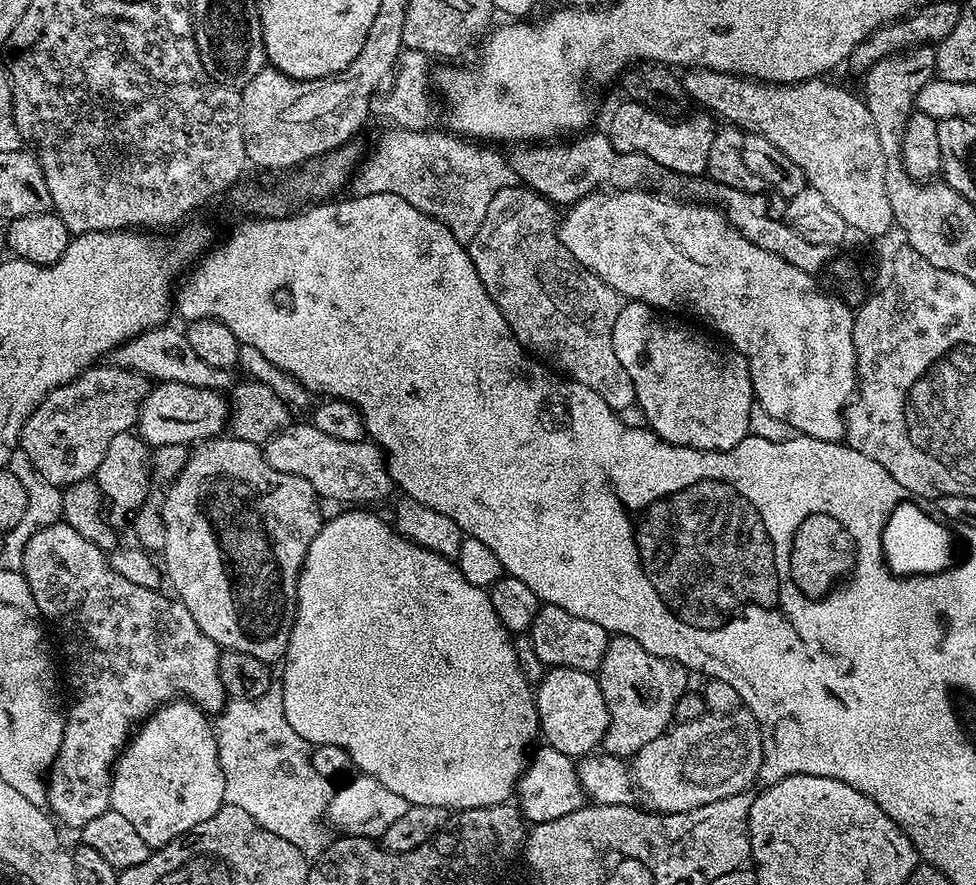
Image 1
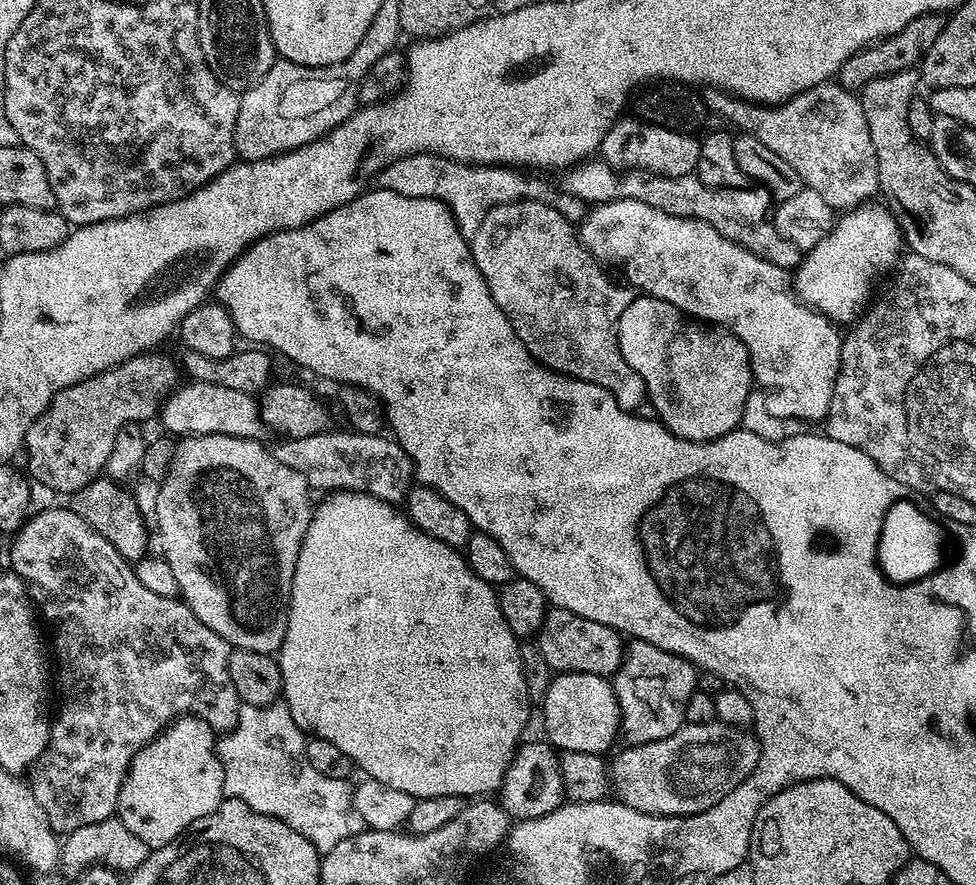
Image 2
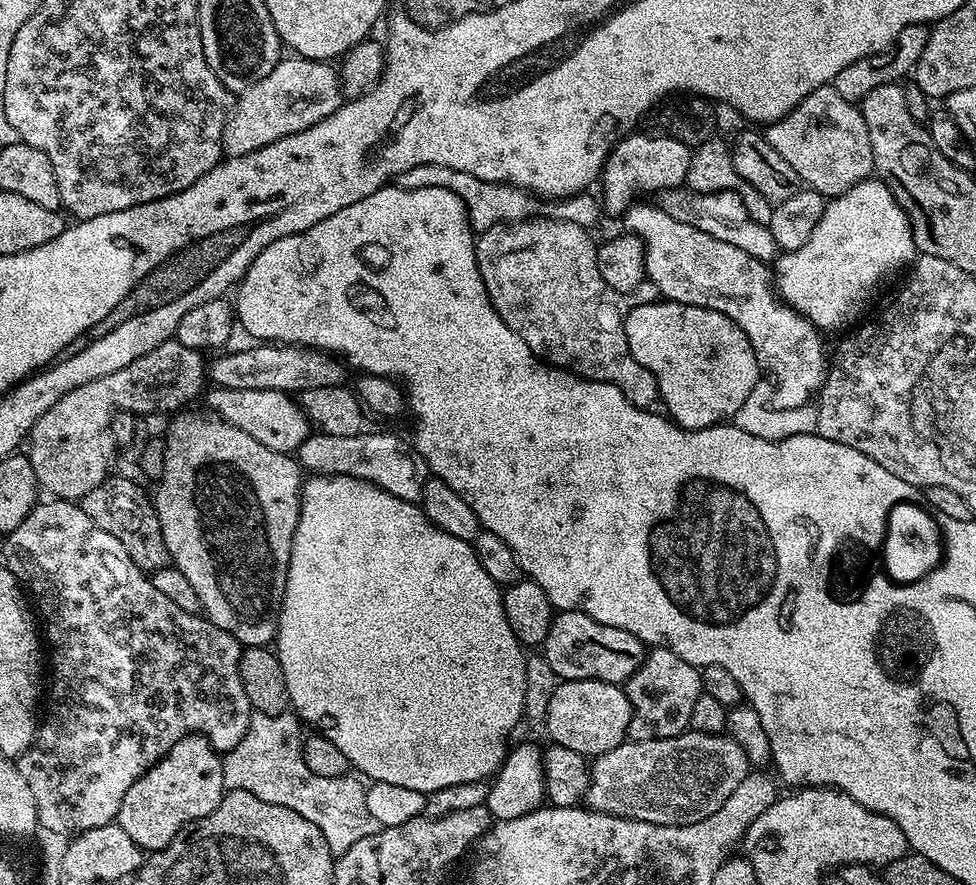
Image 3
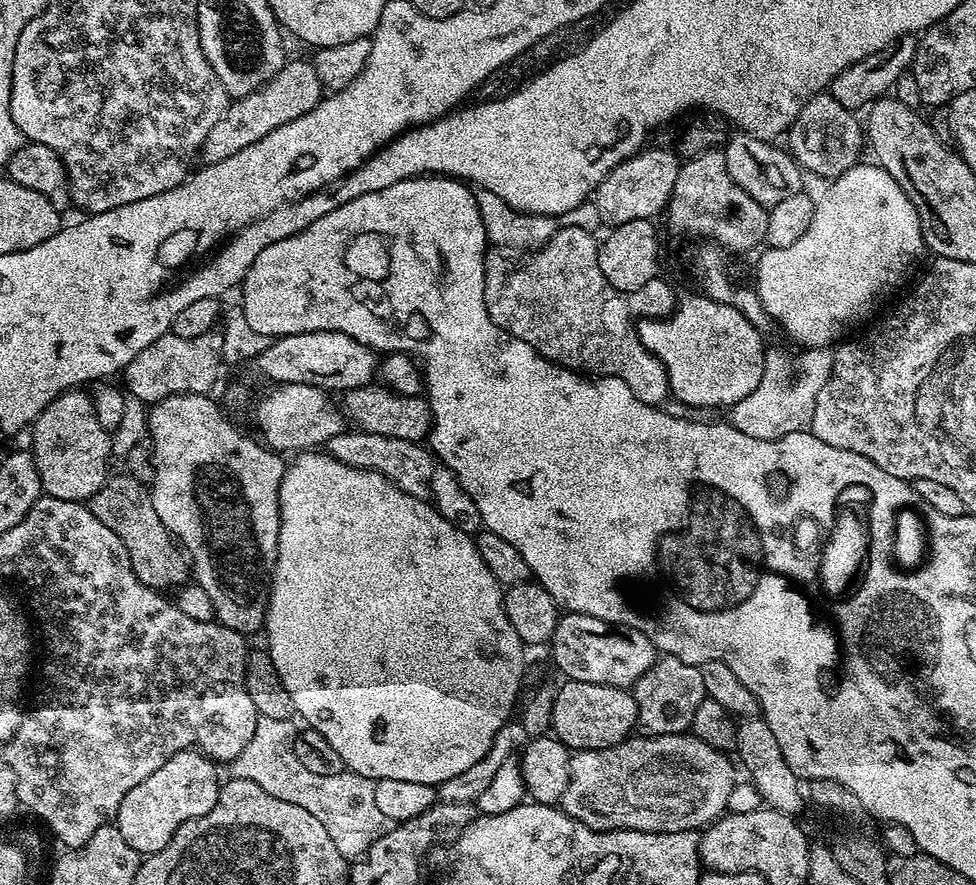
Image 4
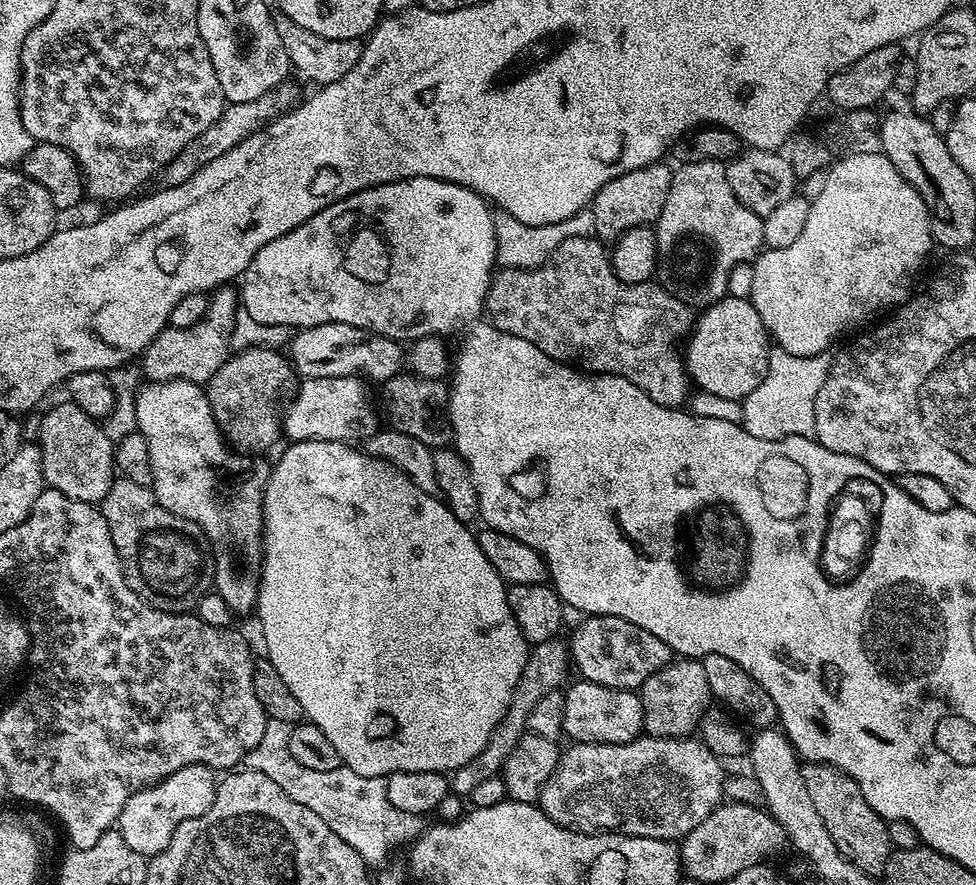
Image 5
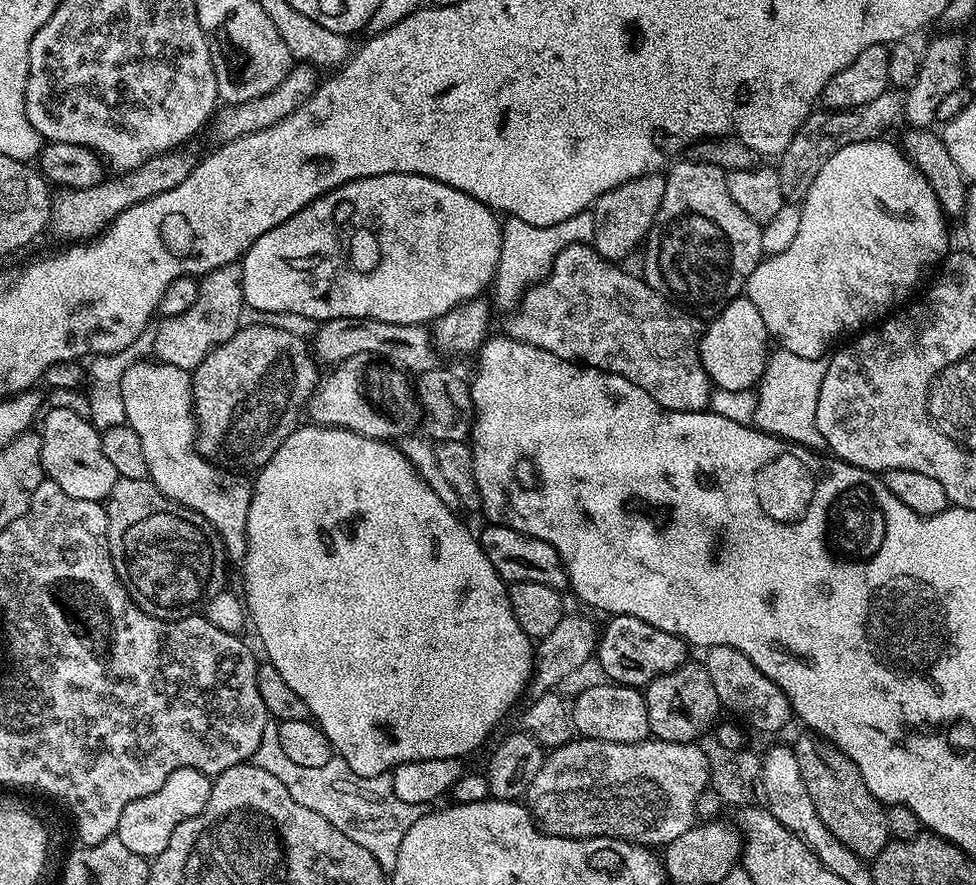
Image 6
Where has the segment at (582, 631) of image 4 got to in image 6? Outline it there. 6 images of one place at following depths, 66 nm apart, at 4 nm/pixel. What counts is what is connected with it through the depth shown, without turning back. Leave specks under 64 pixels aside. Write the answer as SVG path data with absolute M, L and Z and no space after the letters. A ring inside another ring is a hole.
M612 616L609 621L599 633L594 660L600 663L601 670L608 675L605 677L613 684L643 689L654 678L678 670L689 659L689 645L680 637L666 634L666 630L658 630L658 626L650 626L650 622L642 622L642 618Z

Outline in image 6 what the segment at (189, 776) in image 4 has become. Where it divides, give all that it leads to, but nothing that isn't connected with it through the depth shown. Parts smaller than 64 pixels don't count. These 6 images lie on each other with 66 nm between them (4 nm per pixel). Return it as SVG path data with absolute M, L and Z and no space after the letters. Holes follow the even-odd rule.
M197 768L174 770L166 782L154 794L146 794L146 798L138 798L138 802L130 802L126 810L122 810L122 818L118 818L116 836L134 854L145 858L155 858L166 850L166 842L170 842L170 834L182 826L190 818L202 814L206 802L210 802L212 780L205 772Z

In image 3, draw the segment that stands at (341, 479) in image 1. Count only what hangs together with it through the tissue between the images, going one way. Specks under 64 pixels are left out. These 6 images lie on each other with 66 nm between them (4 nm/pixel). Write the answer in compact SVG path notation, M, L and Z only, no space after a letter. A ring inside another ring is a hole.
M379 430L360 432L350 438L310 434L298 450L298 459L305 473L358 478L376 484L398 498L413 502L419 502L422 498L424 483L430 478L425 460L417 456L409 445L407 448L398 437Z

